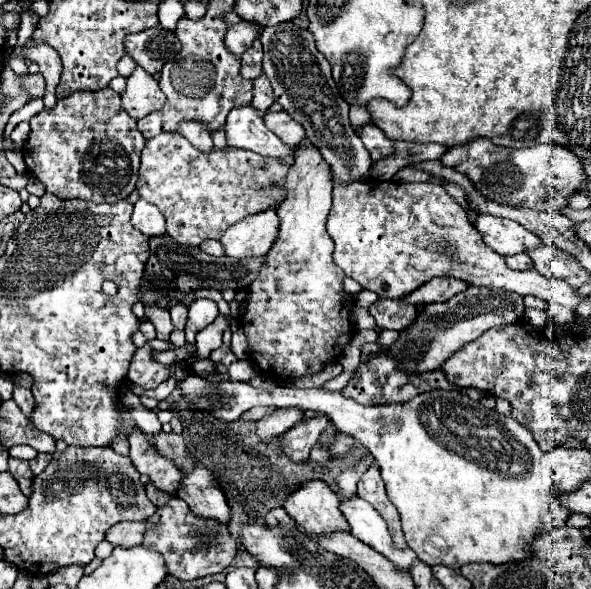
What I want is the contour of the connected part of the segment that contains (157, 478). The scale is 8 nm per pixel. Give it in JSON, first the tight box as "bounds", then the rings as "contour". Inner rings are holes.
{"bounds":[130,428,180,496],"contour":[[[134,428],[130,432],[130,458],[140,474],[148,474],[152,484],[170,496],[176,496],[176,488],[180,488],[180,470],[166,458],[162,458],[146,440],[146,436]]]}

